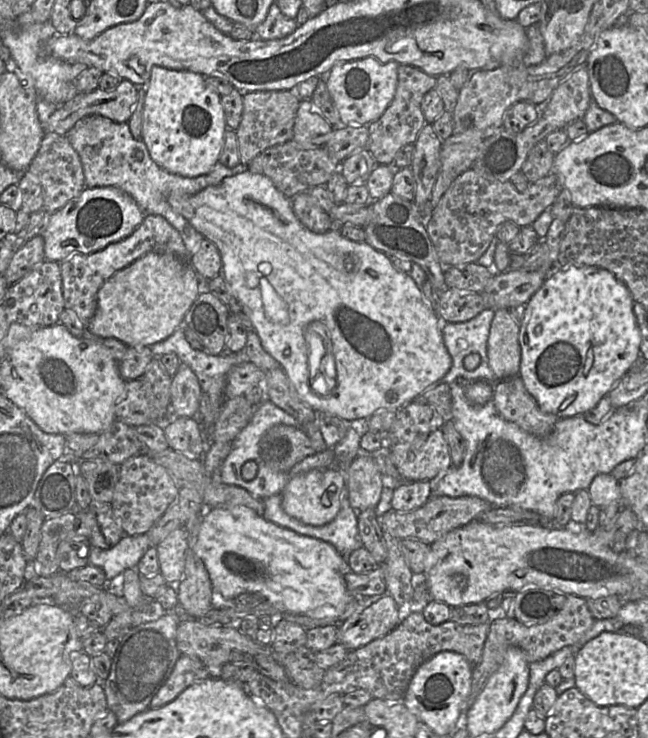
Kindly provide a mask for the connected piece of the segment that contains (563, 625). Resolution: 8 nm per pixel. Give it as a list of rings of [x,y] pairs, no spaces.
[[[566,595],[566,601],[562,609],[549,621],[542,624],[525,625],[516,619],[506,616],[501,618],[491,617],[489,632],[483,646],[479,663],[473,665],[472,682],[469,696],[463,706],[463,713],[473,705],[488,678],[499,668],[504,660],[504,655],[509,646],[517,646],[524,652],[528,663],[537,662],[563,647],[576,644],[583,634],[591,628],[593,618],[588,602],[585,598],[576,595]]]

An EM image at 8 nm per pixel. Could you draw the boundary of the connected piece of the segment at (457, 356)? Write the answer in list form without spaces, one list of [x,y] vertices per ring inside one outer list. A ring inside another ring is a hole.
[[[486,308],[474,318],[459,323],[442,322],[442,334],[444,344],[452,358],[452,365],[448,373],[443,377],[442,382],[451,384],[454,381],[460,383],[473,382],[476,380],[485,380],[491,384],[495,384],[497,379],[489,366],[487,356],[488,337],[490,334],[490,326],[495,315],[495,310]],[[470,353],[478,353],[480,355],[480,363],[473,370],[467,370],[464,367],[464,358]]]

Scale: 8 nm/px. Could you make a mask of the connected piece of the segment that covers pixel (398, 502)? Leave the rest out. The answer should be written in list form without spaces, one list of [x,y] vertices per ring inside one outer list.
[[[423,480],[392,485],[392,508],[399,512],[410,512],[421,507],[433,495],[433,483]]]

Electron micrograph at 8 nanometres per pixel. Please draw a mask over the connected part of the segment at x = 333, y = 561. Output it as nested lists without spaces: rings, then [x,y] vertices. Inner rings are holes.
[[[245,506],[206,508],[199,522],[194,552],[204,563],[213,590],[226,601],[233,601],[243,592],[252,592],[261,595],[279,611],[305,614],[325,605],[346,610],[355,599],[348,593],[344,581],[345,573],[350,571],[347,558],[333,545],[276,525]]]

